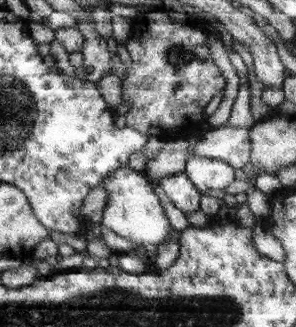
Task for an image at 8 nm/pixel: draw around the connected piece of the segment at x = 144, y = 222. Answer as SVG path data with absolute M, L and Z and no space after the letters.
M126 165L114 171L101 185L109 194L109 203L100 222L102 225L140 247L158 247L158 244L166 244L166 240L170 240L170 224L164 216L164 208L144 174Z

